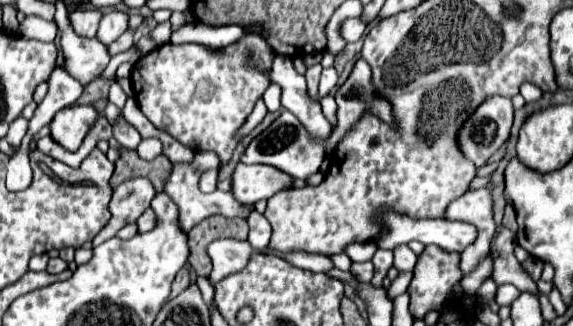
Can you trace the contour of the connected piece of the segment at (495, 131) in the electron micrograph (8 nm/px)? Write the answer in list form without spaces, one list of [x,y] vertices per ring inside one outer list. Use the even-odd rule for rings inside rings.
[[[488,97],[476,109],[476,113],[464,123],[464,127],[460,129],[460,147],[462,147],[462,153],[476,165],[476,171],[482,169],[488,163],[488,159],[500,149],[500,145],[508,139],[512,121],[514,121],[512,101],[504,97]]]

